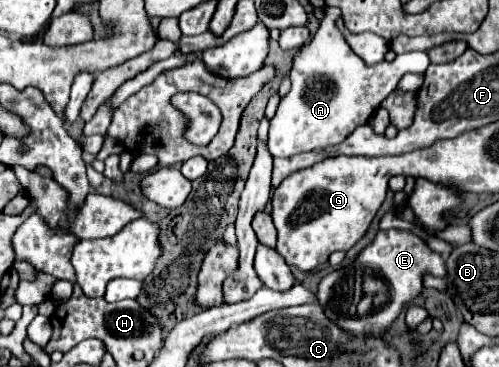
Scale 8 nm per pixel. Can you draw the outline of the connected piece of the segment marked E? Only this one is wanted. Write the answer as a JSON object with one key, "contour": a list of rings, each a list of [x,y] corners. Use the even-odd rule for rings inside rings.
{"contour":[[[397,228],[381,230],[373,244],[361,250],[351,266],[333,270],[321,280],[317,298],[325,308],[325,314],[331,316],[343,330],[349,330],[351,334],[373,332],[379,336],[399,316],[401,308],[421,292],[423,274],[427,272],[443,278],[447,274],[445,260],[411,232]]]}

